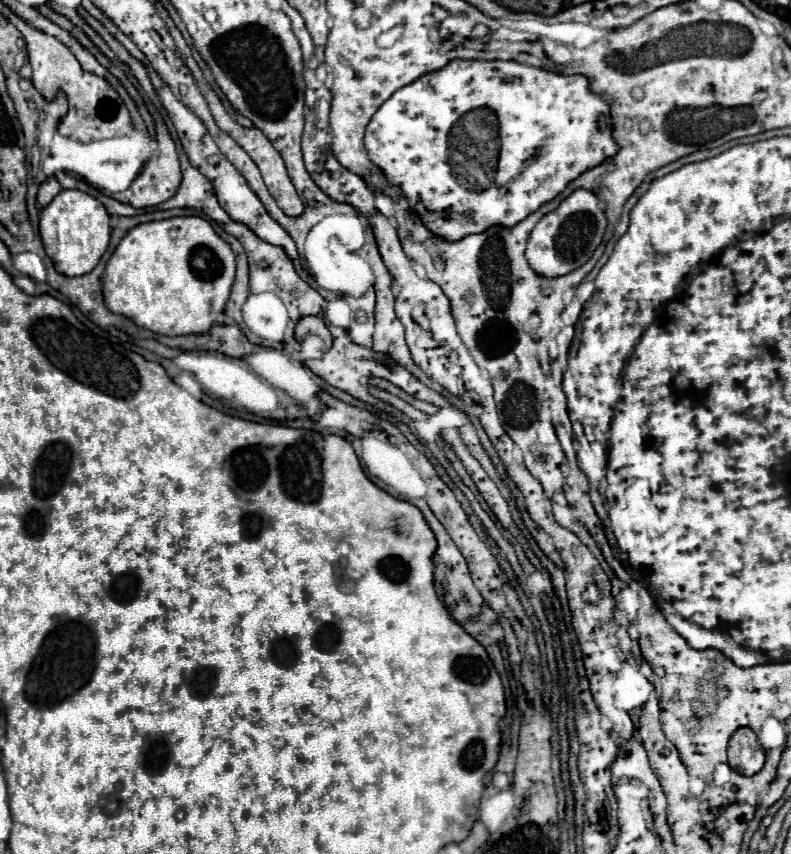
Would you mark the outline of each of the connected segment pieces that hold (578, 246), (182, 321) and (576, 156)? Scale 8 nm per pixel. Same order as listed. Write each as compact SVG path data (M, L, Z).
M578 188L568 198L564 198L556 210L542 216L540 222L534 226L526 248L526 260L540 276L564 276L590 260L598 244L602 242L604 230L606 216L598 196L590 190Z
M180 216L170 220L146 222L132 228L108 260L102 278L104 302L110 312L122 314L150 332L164 336L200 334L208 332L208 328L214 326L216 316L224 312L230 296L230 286L234 282L234 270L236 258L232 248L214 232L208 220L200 216Z
M452 60L448 66L444 66L438 72L424 74L416 82L396 90L372 116L366 136L364 136L364 146L368 152L368 158L382 168L386 174L386 180L394 186L400 186L404 196L410 202L410 208L420 216L424 226L432 230L436 236L442 236L446 240L460 240L468 234L478 234L484 232L490 226L514 226L522 222L530 212L538 210L544 202L552 200L556 194L560 194L570 180L586 172L588 168L598 166L602 160L614 156L618 152L618 146L612 140L612 124L610 124L610 104L592 94L588 90L588 78L584 76L564 76L556 72L546 72L540 68L524 66L518 62L484 62L484 60Z

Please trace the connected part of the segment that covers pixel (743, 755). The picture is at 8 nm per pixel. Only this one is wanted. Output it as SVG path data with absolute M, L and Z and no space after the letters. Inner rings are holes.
M738 728L728 744L728 764L742 776L754 776L764 766L764 748L752 728Z

